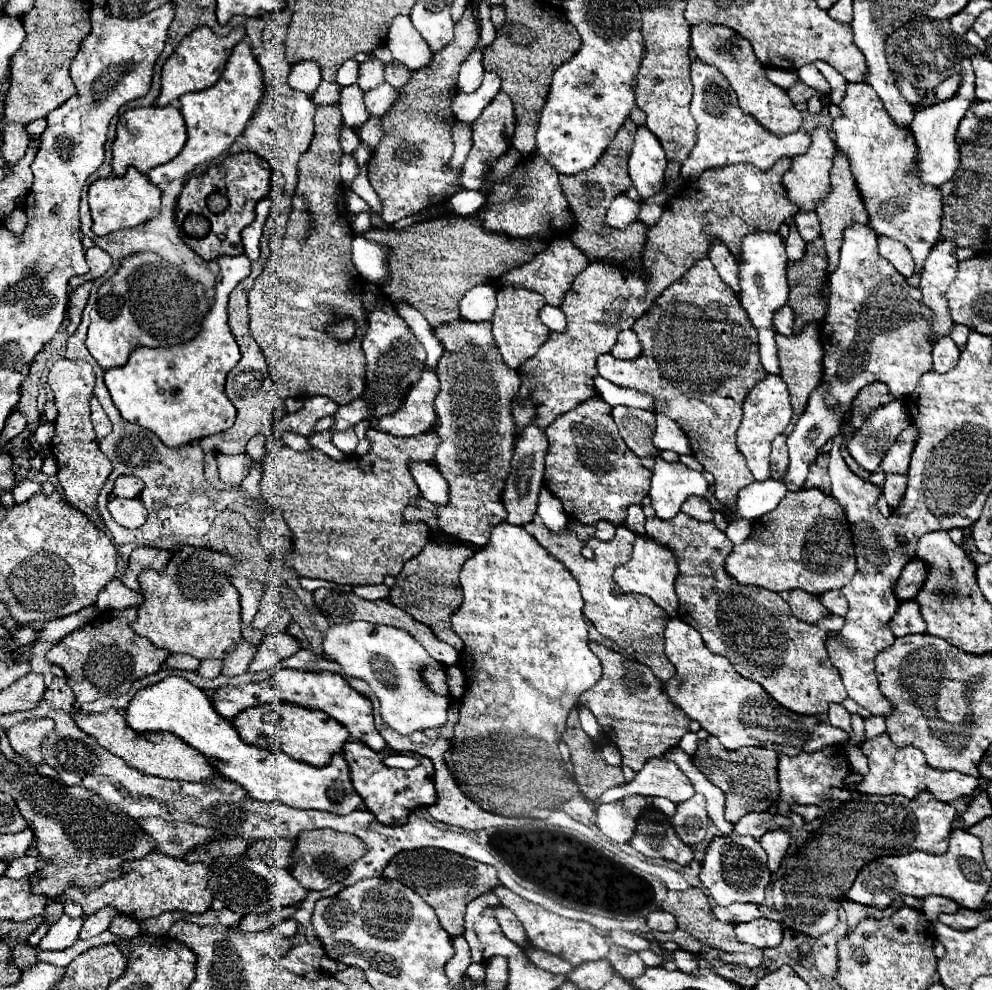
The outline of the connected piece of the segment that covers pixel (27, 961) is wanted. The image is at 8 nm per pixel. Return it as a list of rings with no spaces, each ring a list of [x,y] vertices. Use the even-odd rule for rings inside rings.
[[[16,946],[14,948],[14,964],[18,964],[20,970],[36,964],[38,960],[34,958],[34,952],[36,952],[34,946]]]

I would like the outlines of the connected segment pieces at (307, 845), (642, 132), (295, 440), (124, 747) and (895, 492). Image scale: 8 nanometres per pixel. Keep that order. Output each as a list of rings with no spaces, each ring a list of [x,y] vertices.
[[[308,830],[300,832],[294,852],[292,852],[292,868],[290,874],[310,890],[324,890],[336,880],[344,880],[348,876],[352,864],[364,856],[364,844],[360,838],[352,834],[340,834],[336,830]]]
[[[640,126],[628,160],[628,174],[642,200],[656,196],[664,188],[664,170],[666,156],[658,138],[646,126]]]
[[[284,434],[282,440],[284,440],[284,444],[288,448],[294,448],[294,450],[308,450],[308,448],[312,448],[308,444],[308,438],[302,438],[302,436],[296,436],[296,434]]]
[[[108,708],[98,714],[76,712],[74,722],[88,736],[96,738],[96,742],[102,748],[120,756],[130,768],[140,770],[142,774],[152,774],[152,776],[172,778],[172,780],[176,778],[176,780],[186,780],[186,782],[202,782],[202,780],[216,776],[216,772],[214,772],[214,768],[210,768],[208,760],[200,752],[196,752],[192,746],[184,744],[180,738],[176,738],[170,732],[150,732],[150,734],[136,732],[126,724],[124,716],[116,708]]]
[[[886,476],[884,496],[886,496],[892,510],[896,510],[900,506],[900,500],[904,496],[904,488],[906,488],[906,476]]]

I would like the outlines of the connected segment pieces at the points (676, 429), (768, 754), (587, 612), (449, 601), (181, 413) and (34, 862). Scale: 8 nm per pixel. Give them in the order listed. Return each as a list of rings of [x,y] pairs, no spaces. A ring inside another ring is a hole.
[[[656,414],[656,434],[652,442],[658,450],[674,450],[676,454],[692,454],[686,434],[680,430],[680,426],[674,424],[674,420],[662,414]]]
[[[708,736],[706,740],[698,742],[698,750],[692,756],[694,766],[706,774],[706,778],[718,786],[724,796],[726,796],[726,820],[728,822],[738,822],[744,814],[748,812],[768,812],[770,808],[774,808],[774,804],[778,802],[778,776],[776,776],[776,768],[778,768],[778,754],[766,748],[738,748],[734,752],[726,750],[718,738]]]
[[[534,516],[534,520],[524,526],[524,530],[530,532],[556,560],[560,560],[570,570],[574,580],[580,584],[580,592],[584,598],[584,616],[596,626],[600,634],[614,640],[622,650],[626,650],[640,664],[646,664],[662,682],[668,682],[670,678],[676,676],[676,668],[664,654],[664,628],[670,618],[668,612],[660,608],[656,602],[652,602],[648,596],[622,592],[620,586],[614,582],[614,570],[630,560],[630,552],[634,546],[632,530],[628,530],[626,526],[618,526],[616,536],[610,542],[600,542],[596,538],[582,542],[576,538],[570,526],[568,532],[564,532],[564,536],[552,536],[552,532],[544,528],[540,516]],[[582,546],[588,546],[594,552],[592,560],[586,560],[580,554]]]
[[[428,542],[418,556],[414,556],[412,560],[404,564],[402,572],[396,576],[394,588],[390,590],[390,600],[394,606],[402,608],[412,618],[430,626],[432,632],[442,642],[450,644],[458,652],[464,648],[464,644],[460,642],[460,636],[456,636],[456,632],[452,630],[450,616],[462,606],[462,586],[460,586],[458,574],[464,562],[472,556],[474,552],[458,542],[444,542],[444,544]]]
[[[220,256],[216,300],[200,324],[200,332],[178,346],[136,348],[128,362],[110,368],[104,382],[122,418],[152,430],[166,446],[182,446],[228,430],[236,420],[236,408],[224,392],[226,374],[240,360],[238,344],[230,332],[226,306],[228,296],[240,282],[240,256]]]
[[[20,856],[20,858],[10,862],[10,866],[6,870],[6,876],[20,880],[20,878],[32,876],[38,868],[44,868],[44,866],[46,866],[46,862],[40,860],[38,856]]]

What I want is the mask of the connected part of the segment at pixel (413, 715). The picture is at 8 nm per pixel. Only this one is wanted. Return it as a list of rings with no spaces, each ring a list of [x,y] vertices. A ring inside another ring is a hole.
[[[372,622],[334,624],[324,636],[324,652],[344,668],[346,676],[360,678],[370,686],[380,700],[384,722],[398,734],[406,736],[446,724],[450,706],[447,666],[436,662],[406,630]],[[430,688],[441,688],[441,696]]]

